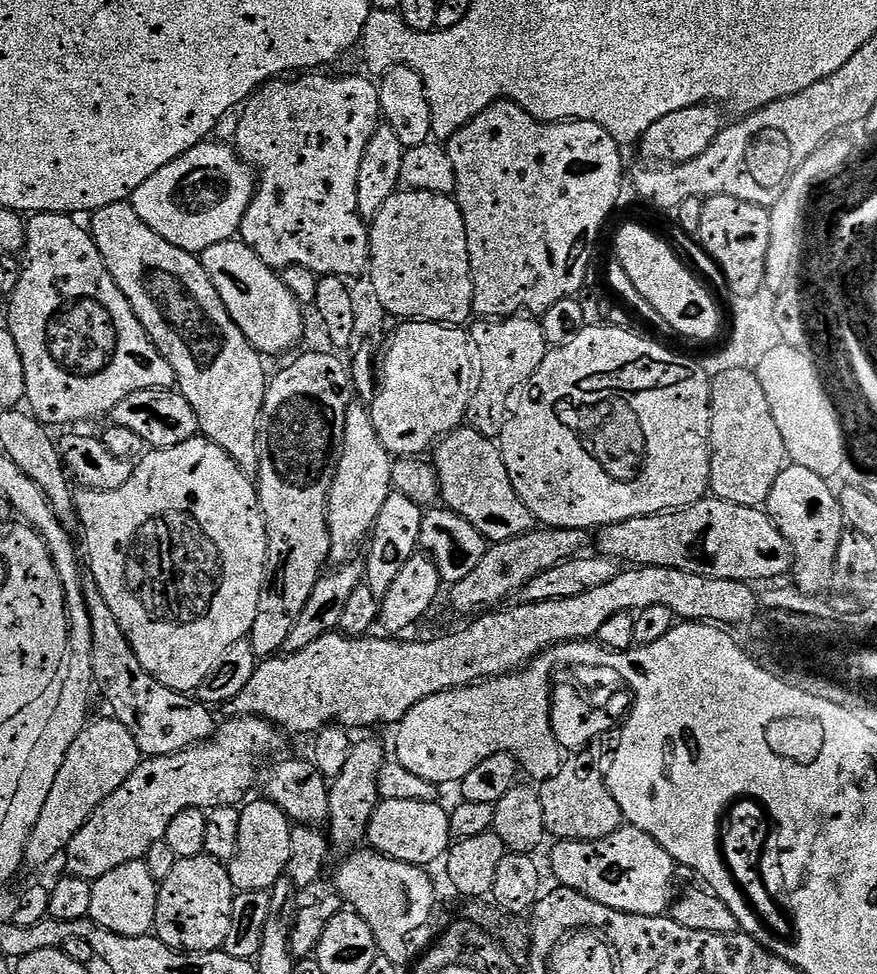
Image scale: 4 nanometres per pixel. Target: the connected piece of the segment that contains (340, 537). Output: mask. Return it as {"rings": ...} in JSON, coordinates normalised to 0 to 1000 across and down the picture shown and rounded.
{"rings":[[[403,412],[396,419],[395,440],[391,446],[391,462],[383,479],[381,495],[374,504],[373,538],[376,544],[377,569],[375,576],[383,581],[398,578],[405,571],[408,559],[423,549],[424,542],[434,527],[436,518],[444,510],[447,499],[447,468],[430,448],[423,422],[412,413]]]}

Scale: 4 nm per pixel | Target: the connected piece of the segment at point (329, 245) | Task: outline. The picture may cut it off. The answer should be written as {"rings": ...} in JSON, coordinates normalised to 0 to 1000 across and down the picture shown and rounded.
{"rings":[[[342,76],[336,80],[311,80],[293,93],[288,94],[279,107],[279,117],[273,126],[271,136],[267,143],[269,157],[278,163],[279,168],[287,169],[294,178],[292,197],[287,201],[285,211],[281,216],[281,224],[276,224],[271,242],[277,246],[303,273],[323,277],[331,273],[349,273],[349,277],[359,279],[361,283],[391,283],[406,285],[409,279],[421,274],[420,244],[416,241],[417,230],[410,225],[408,216],[408,170],[413,166],[413,158],[417,158],[417,150],[422,142],[434,130],[433,92],[428,81],[415,78],[360,78],[365,76]]]}

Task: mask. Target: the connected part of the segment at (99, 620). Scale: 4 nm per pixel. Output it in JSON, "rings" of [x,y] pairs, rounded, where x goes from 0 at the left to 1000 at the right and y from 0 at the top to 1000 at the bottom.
{"rings":[[[104,593],[96,595],[96,613],[103,630],[105,648],[105,697],[108,705],[123,718],[127,734],[153,754],[157,770],[165,777],[203,774],[223,764],[242,759],[249,743],[242,740],[243,728],[218,714],[200,710],[180,700],[157,680],[151,660],[139,651],[135,634],[130,634],[121,614]]]}

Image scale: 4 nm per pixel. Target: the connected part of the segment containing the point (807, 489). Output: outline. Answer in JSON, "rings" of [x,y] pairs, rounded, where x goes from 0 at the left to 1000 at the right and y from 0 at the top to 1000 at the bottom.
{"rings":[[[900,475],[887,487],[887,495],[883,495],[883,503],[878,503],[873,518],[876,529],[903,562],[902,594],[908,594],[904,595],[906,603],[920,612],[943,609],[953,591],[953,570],[965,544],[965,535],[954,502],[948,499],[943,492],[927,484]]]}

